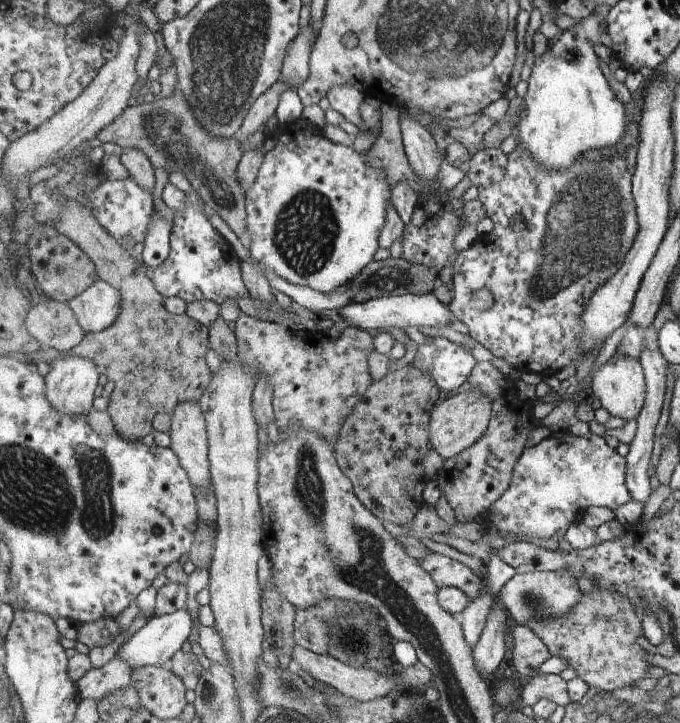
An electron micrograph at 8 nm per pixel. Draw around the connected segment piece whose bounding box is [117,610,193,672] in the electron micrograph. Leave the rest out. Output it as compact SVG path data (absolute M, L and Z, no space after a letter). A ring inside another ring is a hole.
M179 610L171 615L153 616L149 623L146 623L130 639L126 640L117 655L134 672L141 666L161 666L170 665L173 656L181 651L181 648L187 646L189 636L193 632L193 620L186 610Z

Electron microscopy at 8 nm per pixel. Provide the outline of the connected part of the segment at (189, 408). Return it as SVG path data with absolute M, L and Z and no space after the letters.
M181 402L172 414L170 448L181 460L193 487L201 490L212 485L209 438L205 414L197 402Z

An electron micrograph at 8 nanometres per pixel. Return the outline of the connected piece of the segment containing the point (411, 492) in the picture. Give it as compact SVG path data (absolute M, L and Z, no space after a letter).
M409 364L400 370L388 372L381 380L375 380L361 401L353 406L353 413L345 418L343 433L339 434L334 447L337 461L341 470L352 479L357 497L381 521L395 525L413 522L417 511L426 504L424 492L429 478L423 462L432 449L429 422L432 422L432 412L441 403L441 393L437 382L429 374Z

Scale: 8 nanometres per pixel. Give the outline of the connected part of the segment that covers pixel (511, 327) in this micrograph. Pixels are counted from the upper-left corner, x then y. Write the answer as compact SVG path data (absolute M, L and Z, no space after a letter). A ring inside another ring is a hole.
M518 146L508 156L505 178L497 182L497 184L478 187L478 199L485 204L488 218L494 224L493 231L479 236L471 248L467 248L467 250L463 250L458 254L457 261L453 265L454 278L451 286L454 291L454 299L449 306L454 313L454 317L467 326L469 335L490 351L493 356L507 361L521 373L531 372L543 377L546 374L556 374L562 368L571 364L576 365L581 360L581 348L579 348L579 336L577 334L580 333L585 308L592 301L593 294L596 294L596 291L600 290L601 286L605 286L605 282L613 278L619 272L621 266L624 266L625 258L628 257L629 250L632 250L633 242L636 241L637 232L640 230L633 191L633 178L634 174L631 174L629 168L627 168L627 158L623 151L621 155L617 155L614 158L611 156L603 157L599 162L583 158L581 162L573 164L569 170L561 170L560 173L559 170L549 170L549 168L543 168L539 162L533 162L533 156L529 154L529 150L523 150L521 146ZM465 286L477 286L479 289L493 292L495 298L493 308L483 310L483 312L475 310L471 303L472 290L467 290Z

